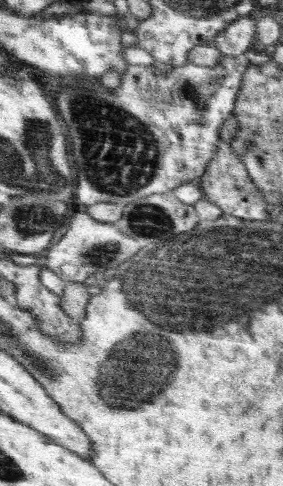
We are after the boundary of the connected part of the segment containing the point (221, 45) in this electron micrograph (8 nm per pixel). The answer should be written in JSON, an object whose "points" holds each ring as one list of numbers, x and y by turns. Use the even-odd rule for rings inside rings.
{"points":[[249,16,233,20,211,42,226,56,243,55,253,46,256,36,257,21]]}

